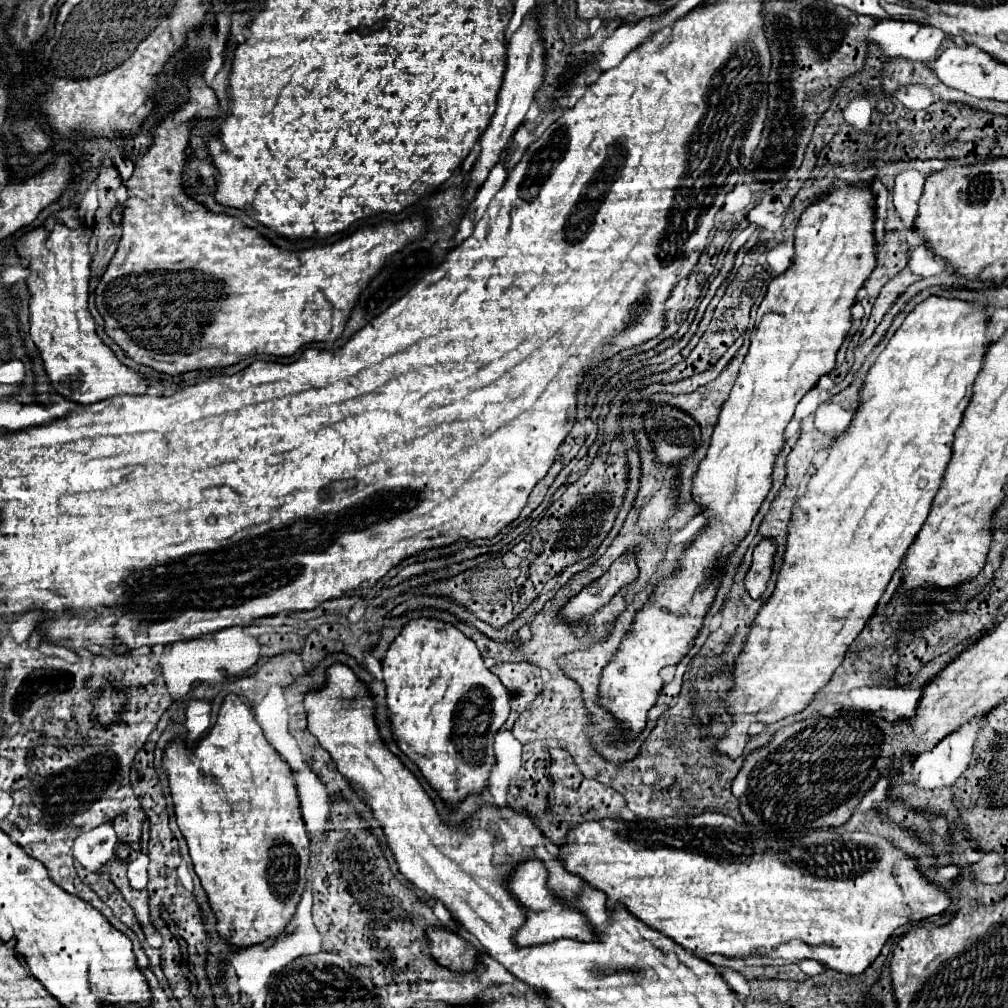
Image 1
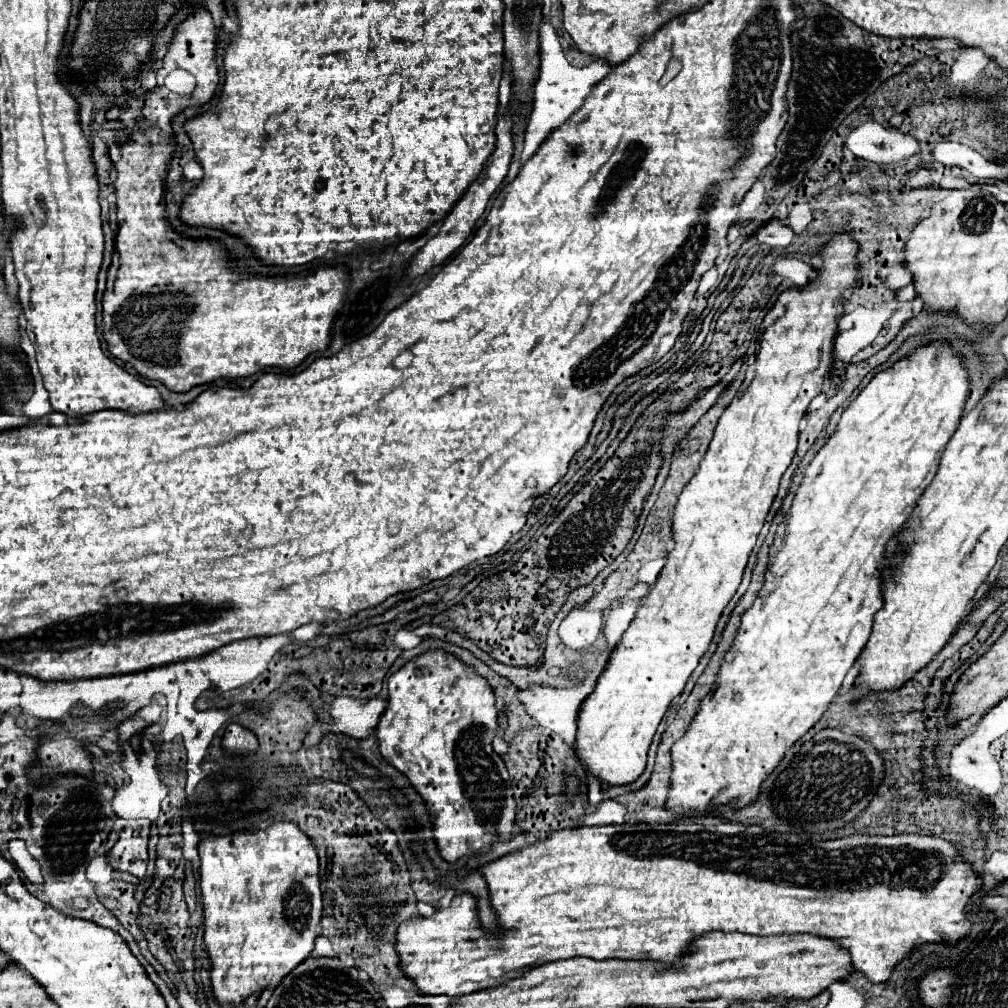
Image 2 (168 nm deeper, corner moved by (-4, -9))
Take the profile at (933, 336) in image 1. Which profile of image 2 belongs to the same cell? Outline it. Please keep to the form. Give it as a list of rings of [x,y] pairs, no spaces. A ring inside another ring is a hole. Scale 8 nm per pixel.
[[[934,340],[928,346],[920,346],[916,348],[912,354],[900,358],[898,362],[894,362],[890,368],[878,372],[868,386],[858,394],[856,400],[852,400],[848,404],[848,408],[842,412],[840,424],[836,428],[836,432],[828,438],[828,442],[824,444],[824,448],[816,454],[816,458],[812,460],[812,464],[806,468],[804,480],[796,492],[796,498],[792,502],[790,512],[786,514],[784,522],[778,526],[774,544],[770,548],[770,560],[768,560],[768,570],[766,570],[766,582],[758,594],[758,598],[754,600],[752,608],[744,612],[742,616],[742,626],[736,634],[736,640],[732,644],[732,648],[728,650],[716,684],[714,684],[714,692],[712,696],[704,698],[700,704],[700,710],[696,714],[696,718],[692,720],[692,724],[688,726],[684,738],[680,738],[674,746],[672,746],[672,788],[668,792],[668,800],[666,806],[688,814],[690,810],[696,812],[708,812],[714,810],[720,804],[728,804],[728,802],[736,802],[736,806],[746,806],[750,802],[756,800],[758,792],[760,792],[760,784],[764,780],[764,776],[768,772],[772,772],[776,768],[776,764],[782,760],[784,752],[796,742],[800,740],[820,718],[822,714],[828,710],[832,698],[838,694],[842,680],[846,676],[846,672],[850,670],[850,666],[854,664],[854,660],[858,658],[858,654],[862,652],[862,648],[866,646],[868,638],[870,638],[870,630],[872,630],[872,622],[876,612],[882,608],[882,574],[880,574],[880,566],[886,566],[886,546],[890,540],[894,540],[906,526],[906,522],[910,520],[912,512],[914,512],[914,504],[920,500],[920,496],[924,494],[924,490],[928,488],[928,484],[934,480],[938,466],[940,466],[940,458],[944,454],[944,448],[948,444],[948,440],[952,438],[952,432],[956,432],[966,400],[970,396],[970,378],[968,378],[968,370],[964,364],[964,358],[954,350],[952,344],[944,344],[942,340]]]

